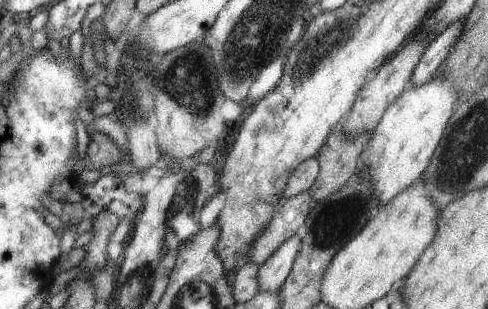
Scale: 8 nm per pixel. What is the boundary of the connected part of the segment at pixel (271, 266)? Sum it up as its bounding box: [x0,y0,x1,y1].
[257,228,305,293]

